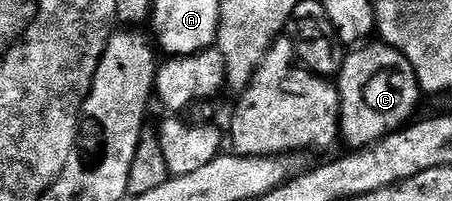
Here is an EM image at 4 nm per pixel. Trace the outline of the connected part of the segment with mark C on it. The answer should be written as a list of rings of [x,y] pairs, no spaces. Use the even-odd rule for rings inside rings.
[[[381,41],[374,42],[351,50],[336,77],[340,93],[340,139],[350,149],[369,147],[407,126],[415,118],[418,98],[424,95],[408,57]]]

